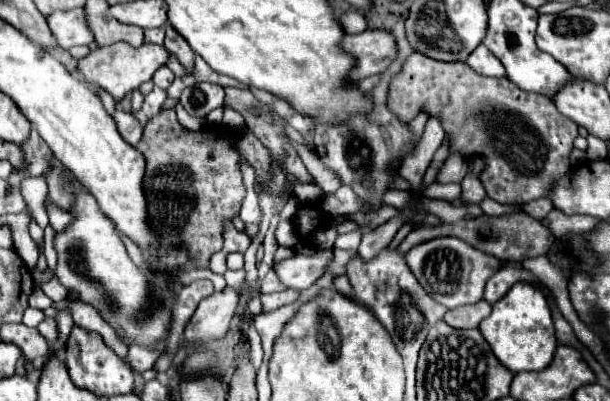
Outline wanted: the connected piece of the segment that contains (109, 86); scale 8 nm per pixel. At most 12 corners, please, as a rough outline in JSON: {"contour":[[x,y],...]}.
{"contour":[[158,44],[92,50],[78,70],[120,100],[166,66]]}

